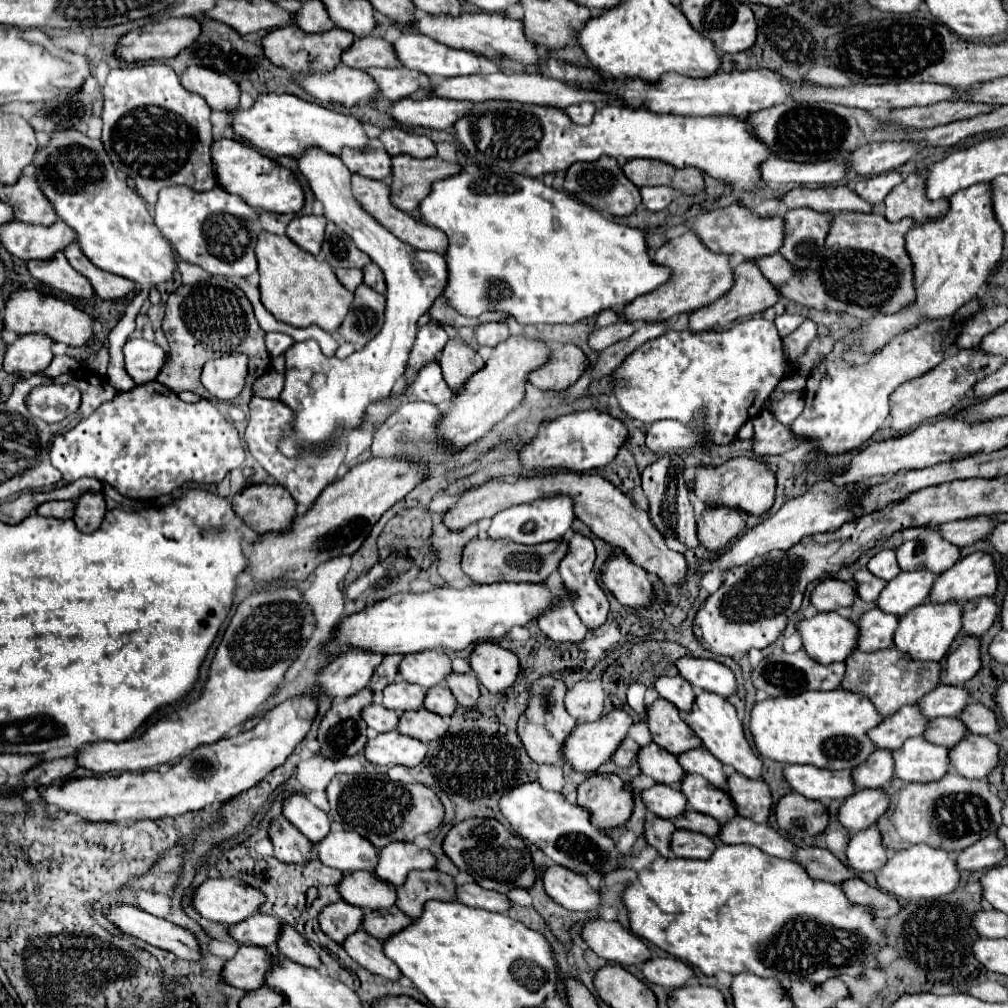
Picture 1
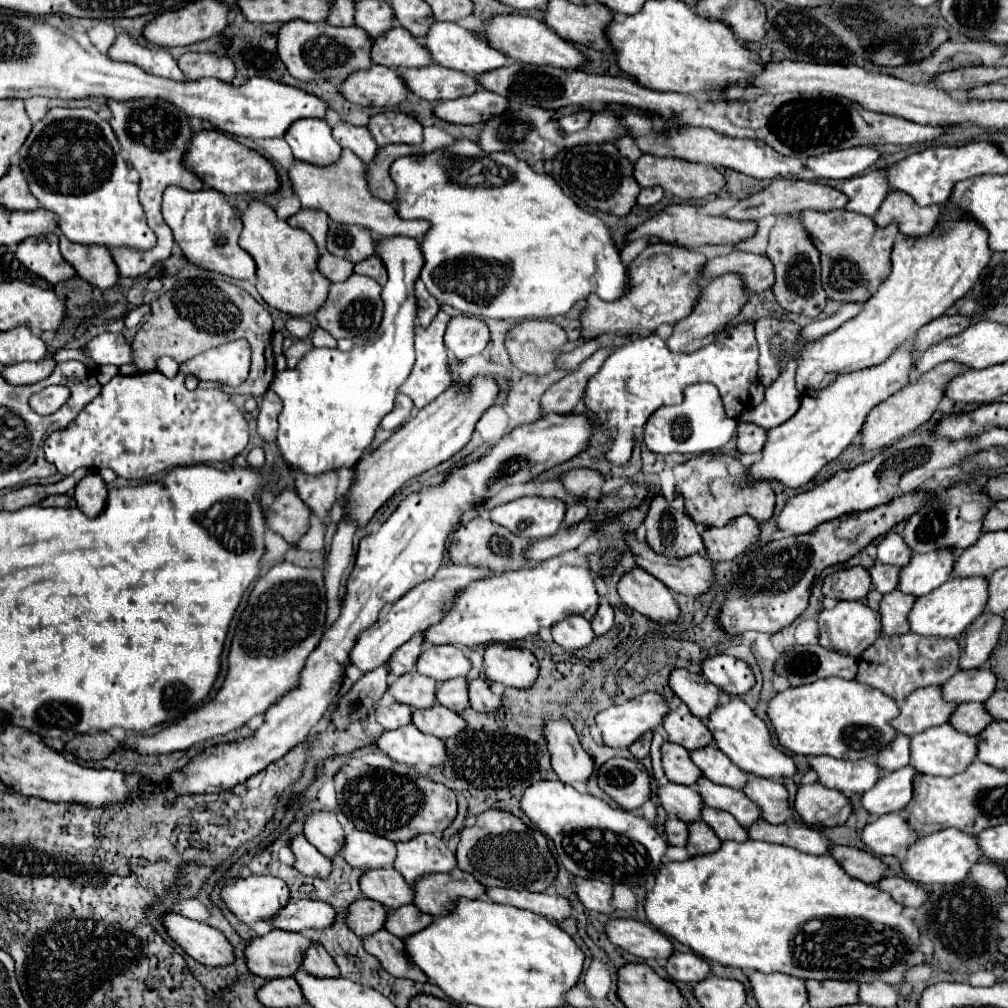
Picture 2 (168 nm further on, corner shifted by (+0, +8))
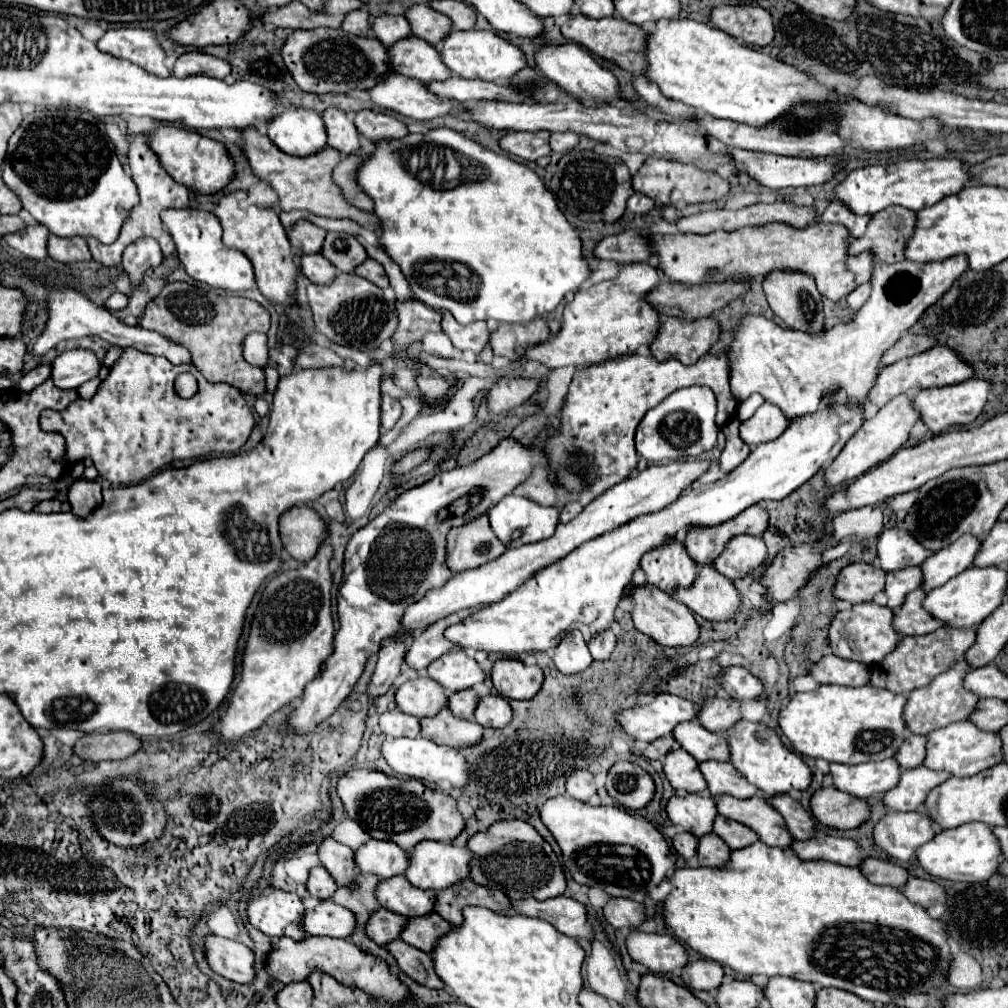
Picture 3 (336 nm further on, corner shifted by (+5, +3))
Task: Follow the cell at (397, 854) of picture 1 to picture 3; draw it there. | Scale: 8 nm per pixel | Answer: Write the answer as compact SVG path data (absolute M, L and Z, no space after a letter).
M426 840L410 852L406 878L418 888L440 892L468 878L472 858L474 854L468 848Z

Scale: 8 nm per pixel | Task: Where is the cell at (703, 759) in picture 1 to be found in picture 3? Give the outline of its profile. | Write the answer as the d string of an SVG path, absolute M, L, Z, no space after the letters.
M702 762L700 770L708 782L708 790L714 798L728 794L734 798L752 798L756 796L758 788L750 784L734 766L732 762Z

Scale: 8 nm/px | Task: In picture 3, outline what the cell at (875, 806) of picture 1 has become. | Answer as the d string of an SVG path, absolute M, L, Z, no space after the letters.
M926 766L904 770L900 786L884 796L884 804L890 810L918 810L926 802L928 792L946 782L946 778L952 778L952 774L944 770L930 770Z

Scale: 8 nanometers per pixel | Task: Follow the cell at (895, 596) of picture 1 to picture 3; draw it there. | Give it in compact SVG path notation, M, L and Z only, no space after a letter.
M964 534L962 538L958 538L958 542L950 544L948 548L942 548L934 556L930 556L922 564L924 592L946 584L958 572L964 572L966 568L970 568L974 564L976 552L980 550L980 542L982 540L972 534Z

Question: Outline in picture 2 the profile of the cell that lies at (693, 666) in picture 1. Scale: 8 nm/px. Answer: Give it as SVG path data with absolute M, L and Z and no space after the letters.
M731 655L707 657L703 661L703 677L729 695L743 695L755 683L751 667Z

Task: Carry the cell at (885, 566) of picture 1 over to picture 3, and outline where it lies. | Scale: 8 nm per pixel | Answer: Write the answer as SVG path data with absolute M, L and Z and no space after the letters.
M890 528L878 538L878 558L884 572L902 570L908 566L920 566L934 552L924 548L908 530Z

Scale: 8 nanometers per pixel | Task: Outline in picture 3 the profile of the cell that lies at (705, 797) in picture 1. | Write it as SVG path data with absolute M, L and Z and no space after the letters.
M722 796L716 798L716 806L722 816L734 818L736 822L742 822L752 830L756 830L756 834L764 844L790 848L794 842L782 814L766 798L754 796L750 800L738 800L738 798Z

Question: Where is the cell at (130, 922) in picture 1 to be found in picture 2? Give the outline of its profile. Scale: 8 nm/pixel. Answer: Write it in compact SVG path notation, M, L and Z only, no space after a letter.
M163 913L159 923L169 937L197 963L207 967L223 967L233 961L233 947L225 935L207 923L199 923L177 913Z

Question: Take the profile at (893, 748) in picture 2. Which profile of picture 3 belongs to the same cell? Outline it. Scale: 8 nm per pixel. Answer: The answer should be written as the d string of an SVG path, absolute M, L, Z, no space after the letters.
M908 734L906 742L902 744L902 750L896 754L896 760L902 762L902 768L916 768L926 758L926 736L920 734Z

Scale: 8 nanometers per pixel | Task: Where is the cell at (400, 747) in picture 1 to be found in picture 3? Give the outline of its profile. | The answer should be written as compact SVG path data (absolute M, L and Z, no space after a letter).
M422 736L418 738L388 738L382 746L382 756L390 764L390 768L402 776L416 778L422 782L438 784L446 780L452 788L464 788L468 784L468 762L466 758L450 748L450 746L438 746L432 740L426 740Z

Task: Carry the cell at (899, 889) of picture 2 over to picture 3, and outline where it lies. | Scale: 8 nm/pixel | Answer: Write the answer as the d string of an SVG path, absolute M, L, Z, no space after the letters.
M910 878L902 892L906 892L910 902L918 902L924 908L930 908L938 902L946 902L948 898L946 890L938 882L922 880L922 878Z

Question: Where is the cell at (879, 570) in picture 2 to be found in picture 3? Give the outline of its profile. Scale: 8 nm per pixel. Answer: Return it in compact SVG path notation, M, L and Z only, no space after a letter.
M920 566L890 572L886 576L886 590L884 590L888 596L888 606L890 608L902 606L906 600L906 594L920 586L922 586L922 568Z

